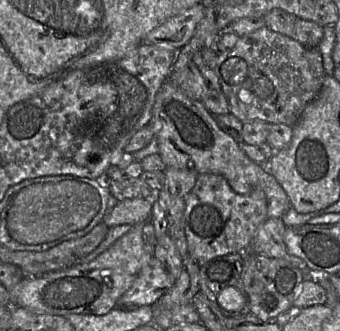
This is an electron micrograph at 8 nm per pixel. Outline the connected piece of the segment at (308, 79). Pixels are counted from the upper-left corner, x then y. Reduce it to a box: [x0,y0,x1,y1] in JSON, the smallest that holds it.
[214,25,324,127]

